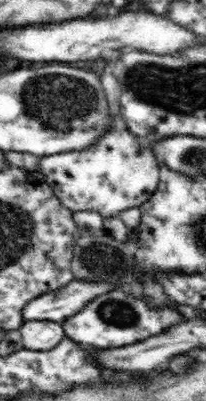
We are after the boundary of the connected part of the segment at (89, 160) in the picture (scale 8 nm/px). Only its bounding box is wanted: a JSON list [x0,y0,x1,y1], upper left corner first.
[40,71,160,218]

